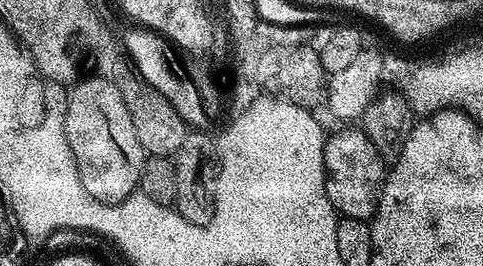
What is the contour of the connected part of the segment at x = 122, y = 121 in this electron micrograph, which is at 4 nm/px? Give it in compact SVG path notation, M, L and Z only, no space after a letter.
M84 78L72 83L65 99L67 144L85 191L95 200L114 206L140 187L147 155L143 144L139 144L139 136L135 136L135 124L131 124L123 92L106 78Z

